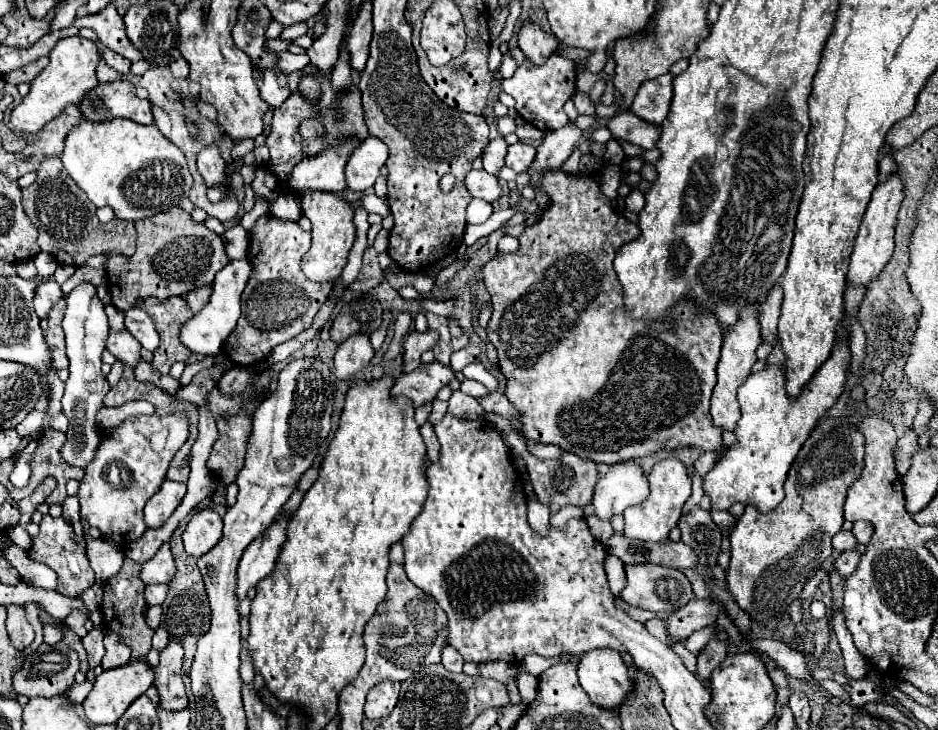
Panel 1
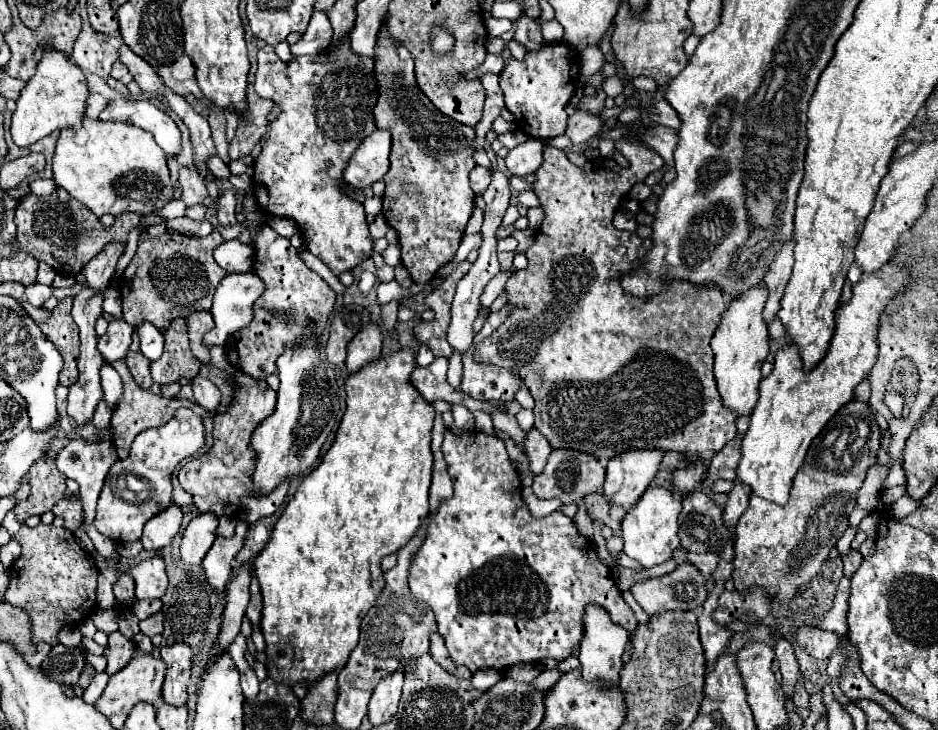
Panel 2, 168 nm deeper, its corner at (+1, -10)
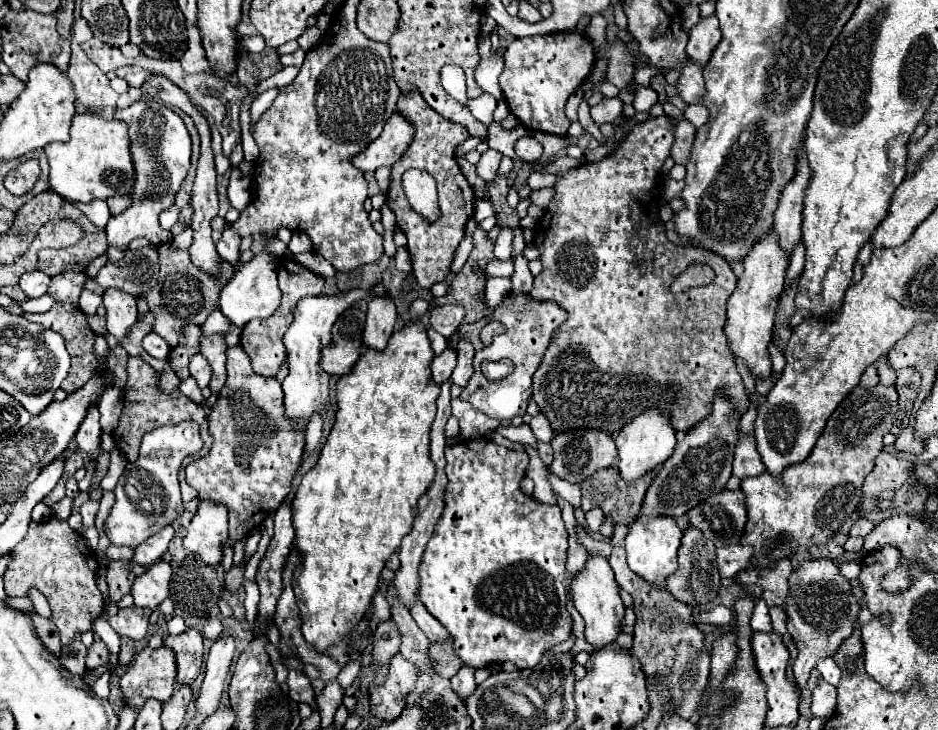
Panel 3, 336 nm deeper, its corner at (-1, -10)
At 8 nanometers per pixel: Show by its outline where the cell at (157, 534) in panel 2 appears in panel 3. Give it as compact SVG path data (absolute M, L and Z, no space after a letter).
M166 525L162 531L154 533L154 537L148 537L142 545L136 547L132 563L148 567L148 565L160 561L162 555L168 551L168 543L172 541L172 537L174 537L174 529L172 529L172 525Z

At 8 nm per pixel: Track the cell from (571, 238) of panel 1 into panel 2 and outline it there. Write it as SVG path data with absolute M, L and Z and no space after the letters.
M619 139L615 142L615 148L628 160L628 167L620 167L614 159L592 159L586 161L582 167L576 167L568 161L566 153L562 149L556 147L546 147L544 149L544 163L540 165L540 169L536 171L536 181L534 181L534 193L540 199L542 209L546 211L544 223L538 229L536 237L534 237L534 245L526 251L528 257L528 267L522 271L514 271L512 277L506 283L506 291L508 291L508 305L514 305L514 313L506 319L506 323L502 323L490 337L486 337L482 343L476 345L474 351L474 359L480 363L490 363L490 365L498 365L504 367L516 375L520 375L524 379L524 385L530 389L536 407L534 407L534 417L536 423L534 427L548 439L548 443L552 447L558 449L576 449L576 451L586 451L590 455L596 455L598 459L606 461L616 457L618 453L624 453L628 449L664 449L664 451L672 451L676 449L678 453L686 453L686 455L700 455L706 451L720 451L730 439L736 437L736 419L732 417L732 413L728 413L728 409L724 409L722 401L720 401L720 393L716 389L716 379L714 379L714 353L710 349L710 339L718 327L720 315L726 309L726 303L722 299L720 289L704 289L700 285L692 285L690 281L668 281L668 287L664 293L658 293L656 297L650 299L642 299L642 297L632 297L628 295L622 285L620 285L620 277L634 273L640 265L642 259L646 257L646 253L652 249L652 239L640 239L636 233L630 231L620 231L612 225L614 213L618 209L618 205L622 203L622 197L636 185L642 183L650 173L662 169L664 161L662 157L654 151L648 149L648 145L644 145L640 139Z

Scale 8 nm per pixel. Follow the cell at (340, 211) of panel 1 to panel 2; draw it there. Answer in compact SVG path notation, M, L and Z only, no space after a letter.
M344 37L344 41L340 41L340 45L336 45L336 49L332 49L332 45L320 53L320 55L304 55L304 57L296 57L288 63L284 63L276 53L274 53L274 47L272 45L266 45L264 49L258 51L258 71L256 71L256 79L254 79L254 91L262 97L262 99L272 99L278 107L280 107L280 113L278 117L270 123L270 133L268 133L268 139L264 141L262 145L262 153L260 157L254 161L254 197L258 201L258 205L268 211L270 215L276 215L276 217L286 217L286 219L294 219L296 225L298 225L298 231L304 235L304 245L306 249L316 255L318 259L322 259L330 269L332 273L338 277L340 273L348 271L348 269L354 269L358 267L362 261L366 261L372 251L374 251L374 241L370 237L370 231L368 231L368 221L366 221L366 215L364 215L364 207L362 203L358 203L356 199L348 197L348 193L344 191L344 185L346 181L342 181L342 171L348 163L348 159L352 157L352 153L356 151L356 147L360 145L360 141L368 135L372 135L376 131L376 125L374 125L374 117L372 117L372 109L376 105L376 97L378 97L378 85L376 85L376 77L374 77L374 57L360 57L358 53L352 53L352 49L348 49L348 37Z

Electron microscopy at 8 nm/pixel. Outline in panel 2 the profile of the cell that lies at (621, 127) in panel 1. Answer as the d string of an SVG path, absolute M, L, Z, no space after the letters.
M654 125L654 127L650 127L648 131L644 131L644 133L640 135L640 139L642 139L646 145L650 145L652 149L656 149L656 151L660 153L660 157L666 161L666 165L672 167L672 165L674 165L672 153L674 153L674 149L676 149L676 145L678 145L676 133L678 133L676 129L668 129L668 127L664 127L664 125Z

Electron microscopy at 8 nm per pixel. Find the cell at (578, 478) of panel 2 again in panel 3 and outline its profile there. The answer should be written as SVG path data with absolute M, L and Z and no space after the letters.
M586 429L582 433L556 433L556 437L552 439L552 449L554 461L550 465L550 471L570 483L582 483L596 471L612 467L616 463L614 439L606 437L606 433L594 433L592 429Z

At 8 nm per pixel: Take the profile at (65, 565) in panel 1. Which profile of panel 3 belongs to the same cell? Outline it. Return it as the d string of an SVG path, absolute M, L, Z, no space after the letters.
M48 517L42 523L30 523L26 537L12 549L14 561L8 565L6 573L4 573L4 589L8 597L22 597L26 595L26 591L30 587L36 587L40 593L44 593L44 597L50 603L52 609L52 623L56 625L58 633L60 633L60 641L62 645L70 645L74 641L76 633L86 633L92 629L94 619L102 613L102 593L96 587L96 569L98 563L90 551L90 547L86 545L84 537L70 529L66 521L58 521L56 517Z

